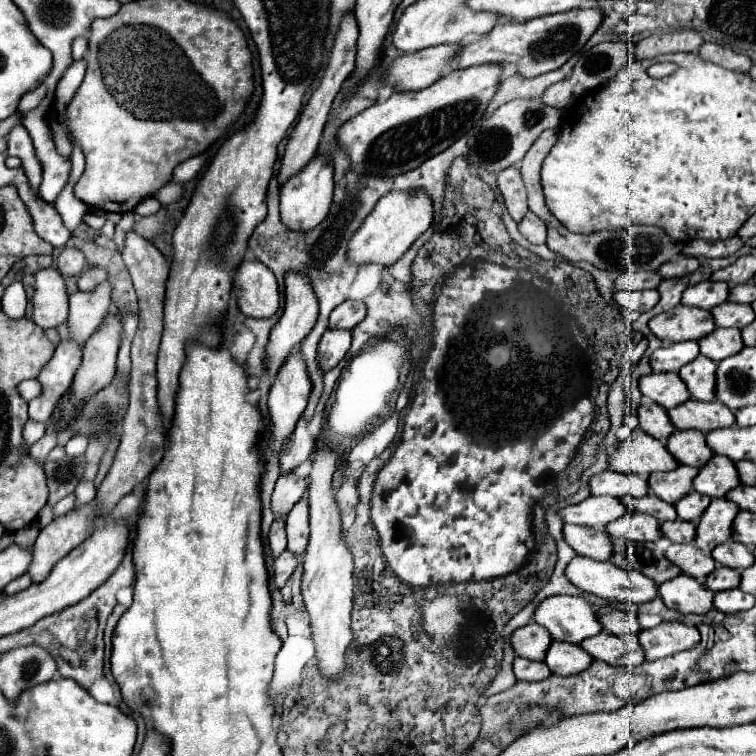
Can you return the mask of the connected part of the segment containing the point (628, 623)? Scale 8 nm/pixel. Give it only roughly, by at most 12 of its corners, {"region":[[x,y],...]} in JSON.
{"region":[[603,607],[599,621],[619,637],[641,633],[637,617]]}

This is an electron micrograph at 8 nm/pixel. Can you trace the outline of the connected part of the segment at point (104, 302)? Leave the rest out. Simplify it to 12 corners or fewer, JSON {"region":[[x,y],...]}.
{"region":[[111,277],[69,297],[69,331],[83,345],[111,305]]}

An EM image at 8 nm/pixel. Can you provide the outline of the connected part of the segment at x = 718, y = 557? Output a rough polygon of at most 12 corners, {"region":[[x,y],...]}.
{"region":[[729,539],[713,549],[713,559],[731,569],[755,563],[753,551]]}

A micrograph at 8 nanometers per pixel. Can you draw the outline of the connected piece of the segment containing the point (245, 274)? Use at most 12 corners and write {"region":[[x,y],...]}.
{"region":[[241,263],[235,297],[245,317],[269,319],[279,287],[263,263]]}

